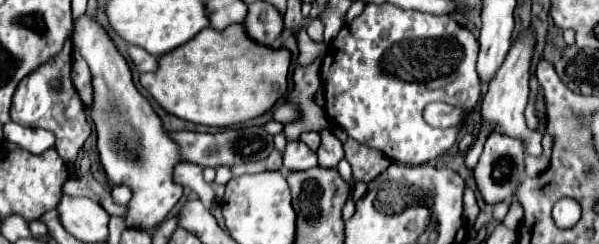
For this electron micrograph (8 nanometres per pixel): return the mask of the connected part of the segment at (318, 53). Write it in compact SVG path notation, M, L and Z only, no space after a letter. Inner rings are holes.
M302 29L298 33L298 65L302 67L308 67L312 65L318 57L322 57L326 53L326 43L316 43L312 41L308 35L306 35L306 29Z

